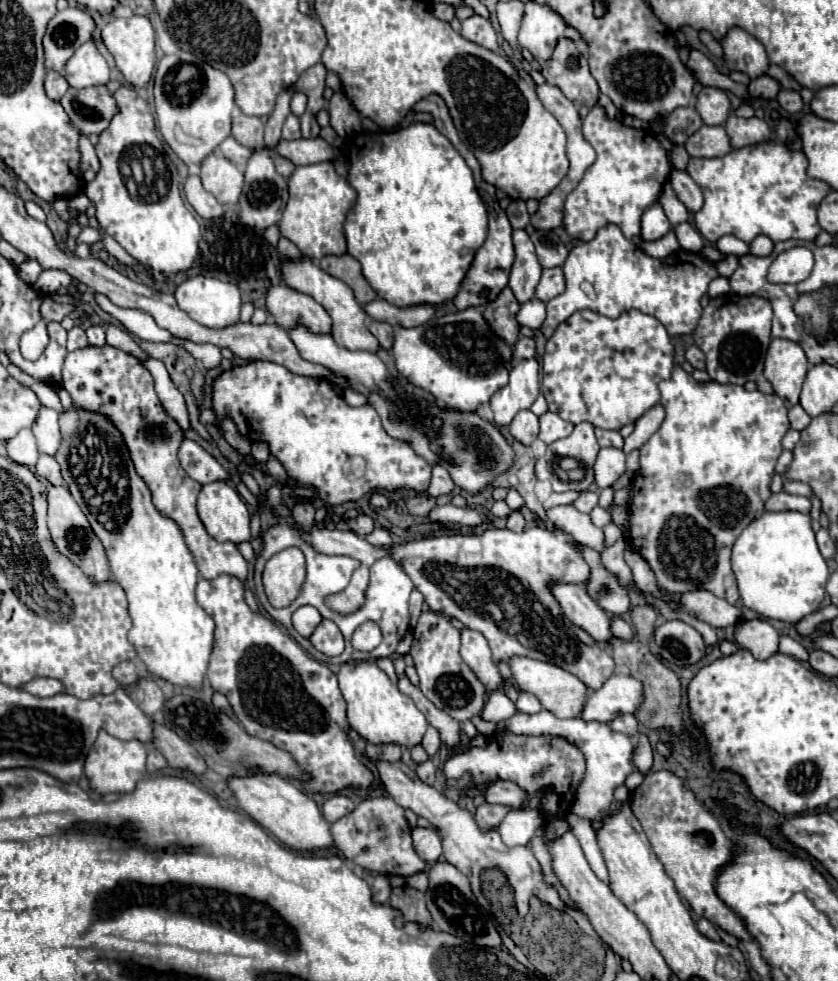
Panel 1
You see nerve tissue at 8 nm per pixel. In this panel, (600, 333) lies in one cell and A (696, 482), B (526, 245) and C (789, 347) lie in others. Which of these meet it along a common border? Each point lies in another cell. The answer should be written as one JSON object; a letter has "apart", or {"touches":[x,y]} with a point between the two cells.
{"A":{"touches":[664,379]},"B":"apart","C":"apart"}

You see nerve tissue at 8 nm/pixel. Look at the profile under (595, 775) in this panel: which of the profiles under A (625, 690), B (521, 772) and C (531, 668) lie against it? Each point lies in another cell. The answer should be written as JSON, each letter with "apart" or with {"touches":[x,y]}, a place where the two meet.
{"A":{"touches":[592,721]},"B":{"touches":[564,740]},"C":{"touches":[559,717]}}

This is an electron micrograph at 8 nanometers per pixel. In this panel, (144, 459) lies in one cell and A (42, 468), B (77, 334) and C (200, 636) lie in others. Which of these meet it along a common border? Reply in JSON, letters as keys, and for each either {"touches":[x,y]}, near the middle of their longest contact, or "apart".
{"A":"apart","B":{"touches":[78,348]},"C":{"touches":[145,483]}}

